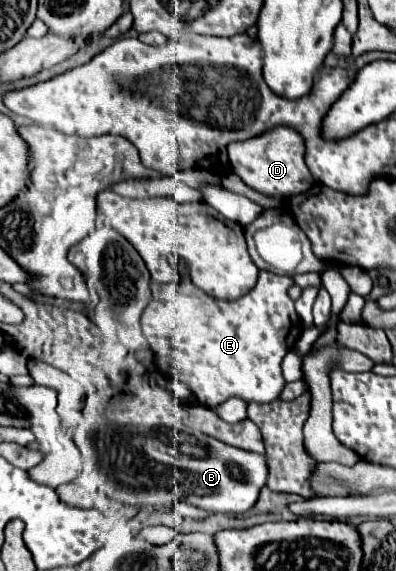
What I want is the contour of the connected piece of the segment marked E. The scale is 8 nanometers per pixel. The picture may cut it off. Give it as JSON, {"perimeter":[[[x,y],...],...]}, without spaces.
{"perimeter":[[[258,273],[258,283],[244,297],[218,301],[194,285],[168,285],[162,297],[152,297],[142,313],[142,331],[156,355],[158,373],[184,381],[198,401],[216,407],[230,397],[272,403],[286,381],[280,363],[302,333],[302,323],[288,297],[292,277]]]}

